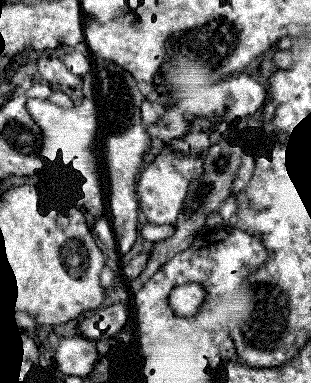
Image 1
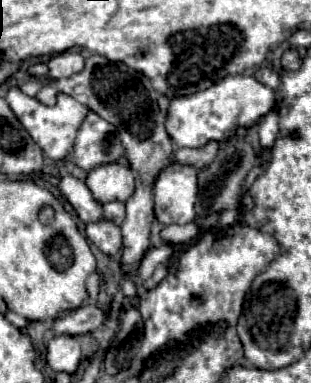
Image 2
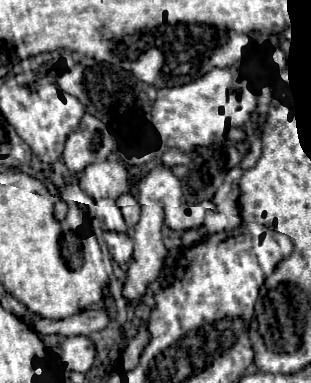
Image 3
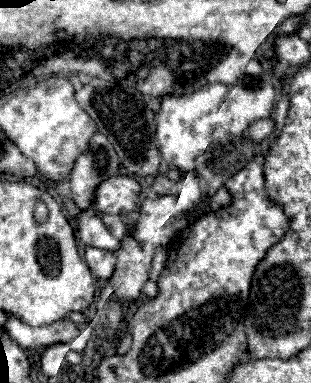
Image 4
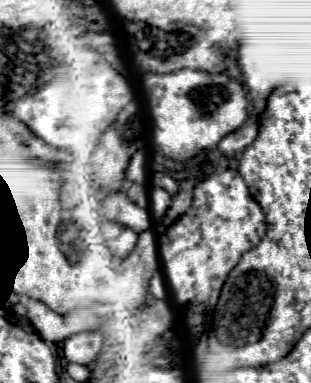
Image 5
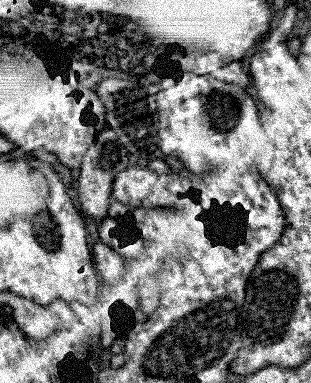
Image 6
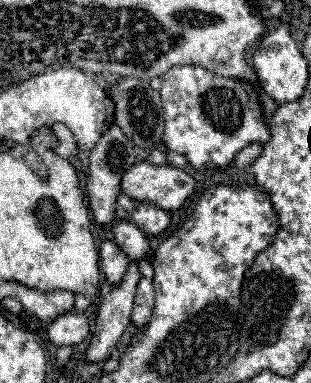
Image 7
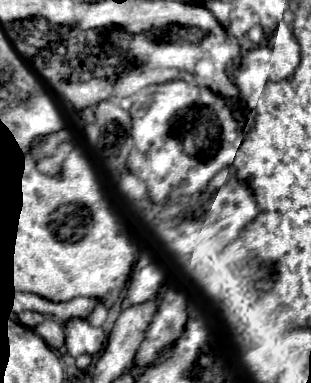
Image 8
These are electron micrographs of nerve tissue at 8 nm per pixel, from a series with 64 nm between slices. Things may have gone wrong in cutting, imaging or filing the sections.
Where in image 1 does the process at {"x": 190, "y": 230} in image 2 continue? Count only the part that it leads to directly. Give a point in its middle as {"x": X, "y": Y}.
{"x": 151, "y": 233}

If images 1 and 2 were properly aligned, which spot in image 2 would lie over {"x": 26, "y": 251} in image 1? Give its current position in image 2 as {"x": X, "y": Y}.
{"x": 8, "y": 251}

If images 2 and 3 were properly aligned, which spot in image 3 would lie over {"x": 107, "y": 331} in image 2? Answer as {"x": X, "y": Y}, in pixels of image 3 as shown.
{"x": 120, "y": 334}

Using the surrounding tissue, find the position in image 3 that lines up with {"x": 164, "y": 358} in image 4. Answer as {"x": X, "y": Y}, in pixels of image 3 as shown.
{"x": 169, "y": 375}

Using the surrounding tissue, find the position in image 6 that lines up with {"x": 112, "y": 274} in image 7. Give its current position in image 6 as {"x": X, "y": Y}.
{"x": 110, "y": 281}

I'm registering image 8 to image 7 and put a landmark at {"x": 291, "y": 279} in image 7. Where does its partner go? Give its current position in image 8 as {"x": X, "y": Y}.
{"x": 270, "y": 267}

